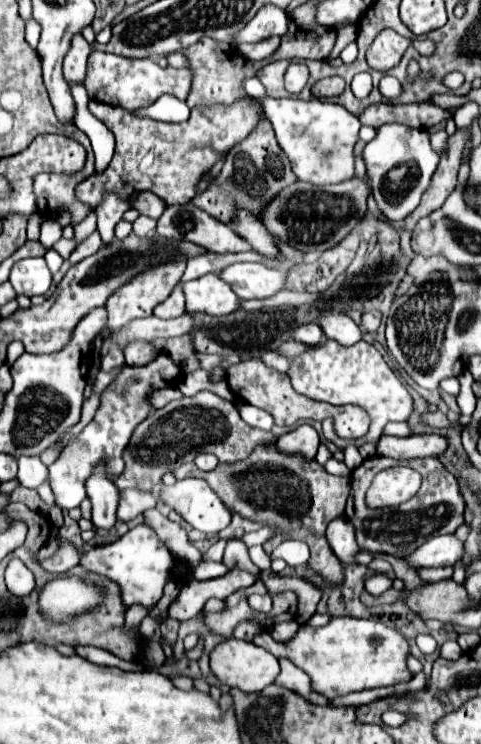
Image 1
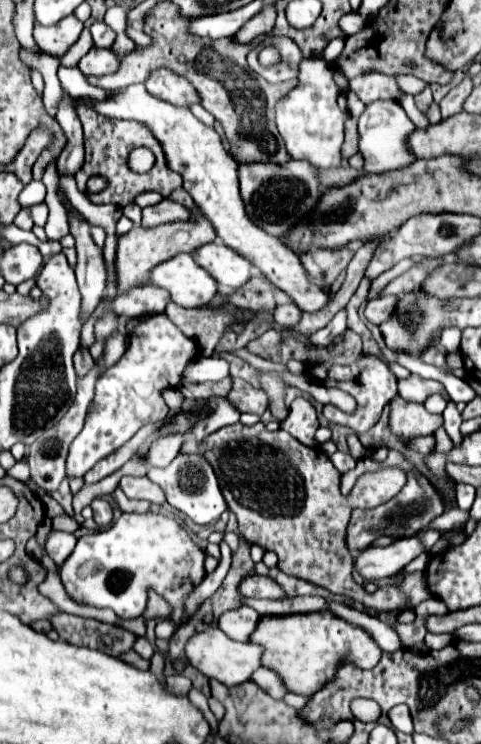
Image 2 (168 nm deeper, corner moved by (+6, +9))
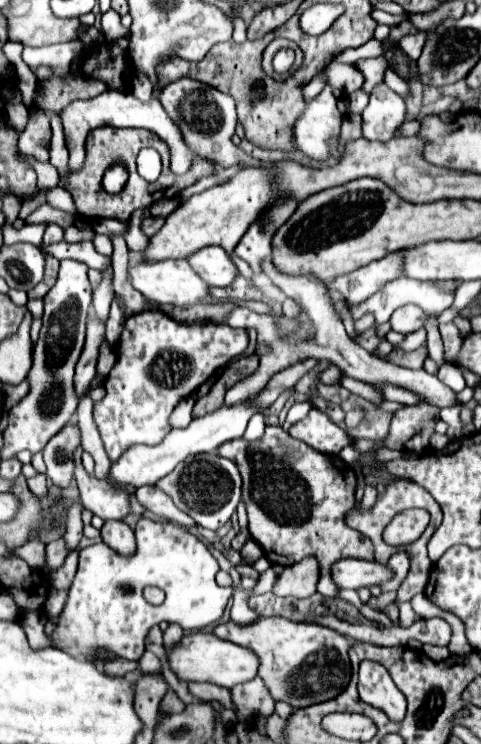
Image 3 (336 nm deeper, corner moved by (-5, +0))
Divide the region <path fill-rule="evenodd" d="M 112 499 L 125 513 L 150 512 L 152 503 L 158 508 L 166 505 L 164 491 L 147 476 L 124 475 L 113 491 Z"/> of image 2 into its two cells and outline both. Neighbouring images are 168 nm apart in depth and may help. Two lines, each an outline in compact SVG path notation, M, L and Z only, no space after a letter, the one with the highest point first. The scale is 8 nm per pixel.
M124 475L119 480L118 487L125 493L128 499L144 500L154 503L158 508L166 505L164 491L156 483L153 483L147 476Z
M116 487L115 491L113 491L112 499L115 500L121 511L125 513L143 513L152 510L152 503L144 500L128 499L119 487Z

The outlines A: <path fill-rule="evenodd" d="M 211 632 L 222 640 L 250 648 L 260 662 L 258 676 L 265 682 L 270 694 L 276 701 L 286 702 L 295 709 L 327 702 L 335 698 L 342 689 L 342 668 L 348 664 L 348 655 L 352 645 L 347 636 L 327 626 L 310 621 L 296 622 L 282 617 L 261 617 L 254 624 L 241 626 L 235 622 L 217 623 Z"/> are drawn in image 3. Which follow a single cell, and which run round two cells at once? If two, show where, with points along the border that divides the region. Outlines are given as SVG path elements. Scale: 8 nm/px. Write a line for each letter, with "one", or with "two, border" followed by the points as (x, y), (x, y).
A: one

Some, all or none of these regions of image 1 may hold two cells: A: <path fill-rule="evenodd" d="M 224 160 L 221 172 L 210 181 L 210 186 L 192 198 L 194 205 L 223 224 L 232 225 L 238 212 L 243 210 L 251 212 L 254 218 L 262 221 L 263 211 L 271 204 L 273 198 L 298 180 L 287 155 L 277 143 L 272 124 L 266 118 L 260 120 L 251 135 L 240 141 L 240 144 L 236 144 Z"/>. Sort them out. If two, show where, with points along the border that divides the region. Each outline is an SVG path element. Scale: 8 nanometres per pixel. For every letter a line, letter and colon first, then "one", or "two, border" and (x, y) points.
A: one

